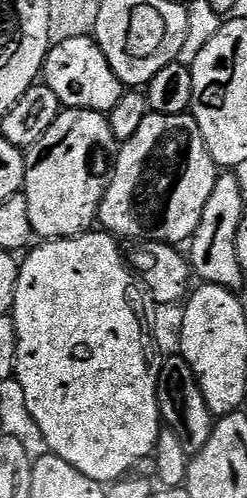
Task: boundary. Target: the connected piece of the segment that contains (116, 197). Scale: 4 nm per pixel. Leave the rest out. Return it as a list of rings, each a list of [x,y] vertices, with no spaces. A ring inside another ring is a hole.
[[[148,113],[137,133],[114,156],[98,222],[104,232],[120,240],[186,244],[205,213],[205,201],[213,193],[216,178],[215,162],[191,114]]]

